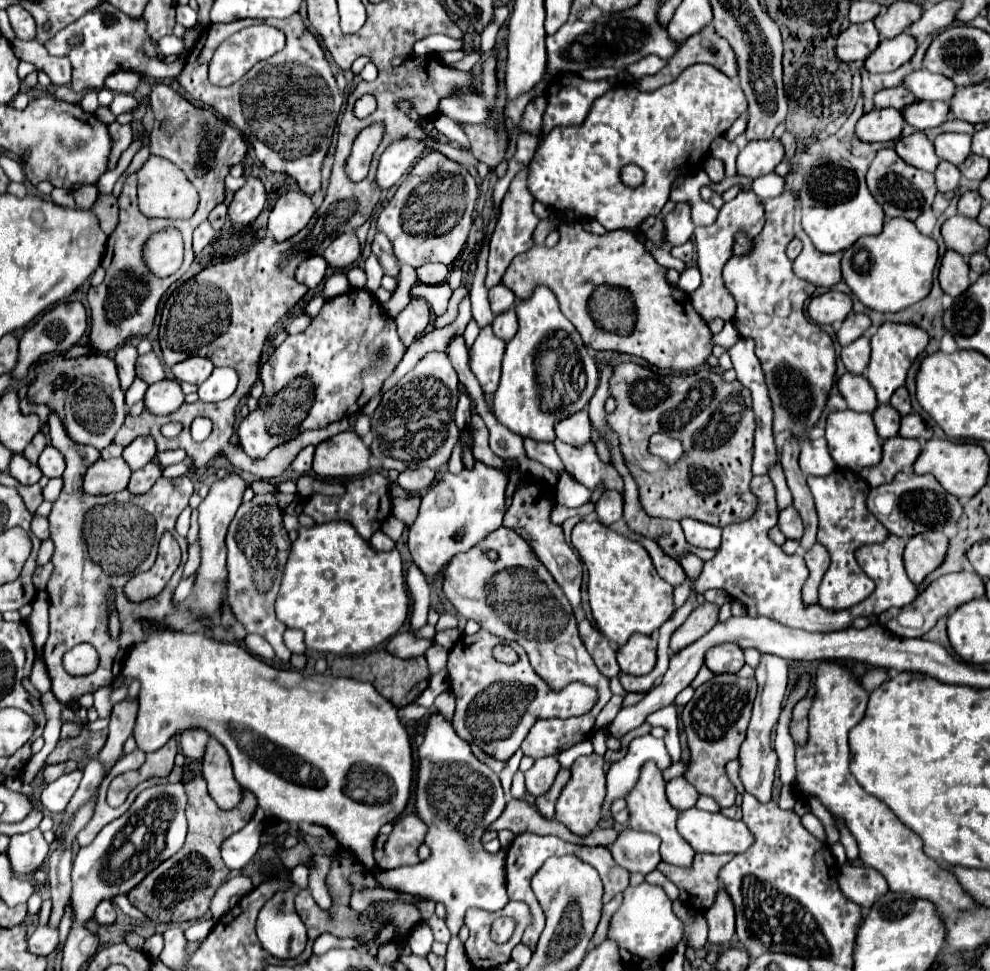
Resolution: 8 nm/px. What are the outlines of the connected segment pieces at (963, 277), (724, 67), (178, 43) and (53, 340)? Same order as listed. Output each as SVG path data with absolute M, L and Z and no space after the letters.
M952 249L946 251L946 255L942 257L942 265L940 265L940 273L938 273L938 281L944 293L948 293L950 297L960 295L964 289L968 289L970 279L968 279L968 263L964 261L964 257Z
M708 25L706 31L700 31L686 39L676 55L668 59L668 65L662 71L658 71L656 75L646 75L632 85L640 87L642 91L654 91L666 83L672 83L686 67L694 63L708 63L730 79L736 79L736 61L732 49L728 47L728 43L724 43L724 39L716 35L714 27Z
M168 35L162 41L158 41L158 51L162 55L180 55L184 53L184 41L178 39L176 35Z
M68 301L68 303L58 303L56 307L52 307L48 313L44 313L44 317L34 323L30 329L24 331L22 339L20 339L20 363L16 365L16 369L12 371L14 379L20 381L28 375L28 367L38 361L42 355L48 353L58 353L58 351L68 351L72 345L76 345L80 341L80 337L86 333L86 309L80 301Z

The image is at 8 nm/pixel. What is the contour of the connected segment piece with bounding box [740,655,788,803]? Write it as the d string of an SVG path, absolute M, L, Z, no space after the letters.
M762 655L756 667L756 681L758 681L758 697L754 701L746 741L742 743L742 749L740 749L740 763L742 763L740 779L750 795L766 803L772 797L772 783L774 783L774 773L778 765L776 751L770 747L770 731L776 725L780 711L782 711L782 701L784 701L786 687L788 687L788 663L776 655Z

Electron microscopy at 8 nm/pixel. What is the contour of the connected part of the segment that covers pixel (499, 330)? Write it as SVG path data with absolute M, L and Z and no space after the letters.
M508 309L500 315L494 317L494 323L492 323L492 329L496 333L496 337L504 339L504 341L510 341L516 331L518 331L518 317L516 317L516 311L514 309Z

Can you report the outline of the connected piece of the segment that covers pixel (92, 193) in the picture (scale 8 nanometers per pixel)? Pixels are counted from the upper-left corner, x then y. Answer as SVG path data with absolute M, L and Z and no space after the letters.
M98 181L96 183L90 183L90 185L84 185L80 187L76 193L74 193L74 201L78 207L84 207L84 209L90 209L98 199Z

